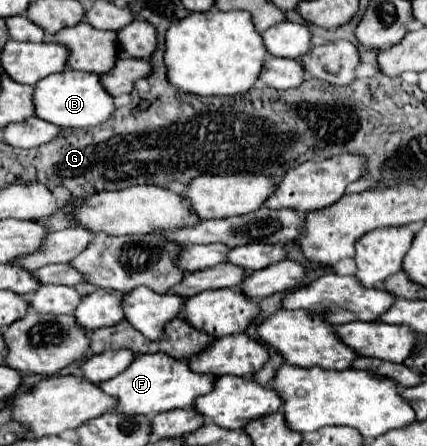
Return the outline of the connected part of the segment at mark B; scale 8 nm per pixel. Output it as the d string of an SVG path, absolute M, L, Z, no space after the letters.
M65 69L63 73L55 73L55 75L49 75L47 79L41 79L35 87L33 103L35 103L37 117L59 127L83 127L83 129L95 127L105 123L115 111L113 97L101 85L99 75L73 71L73 69Z

